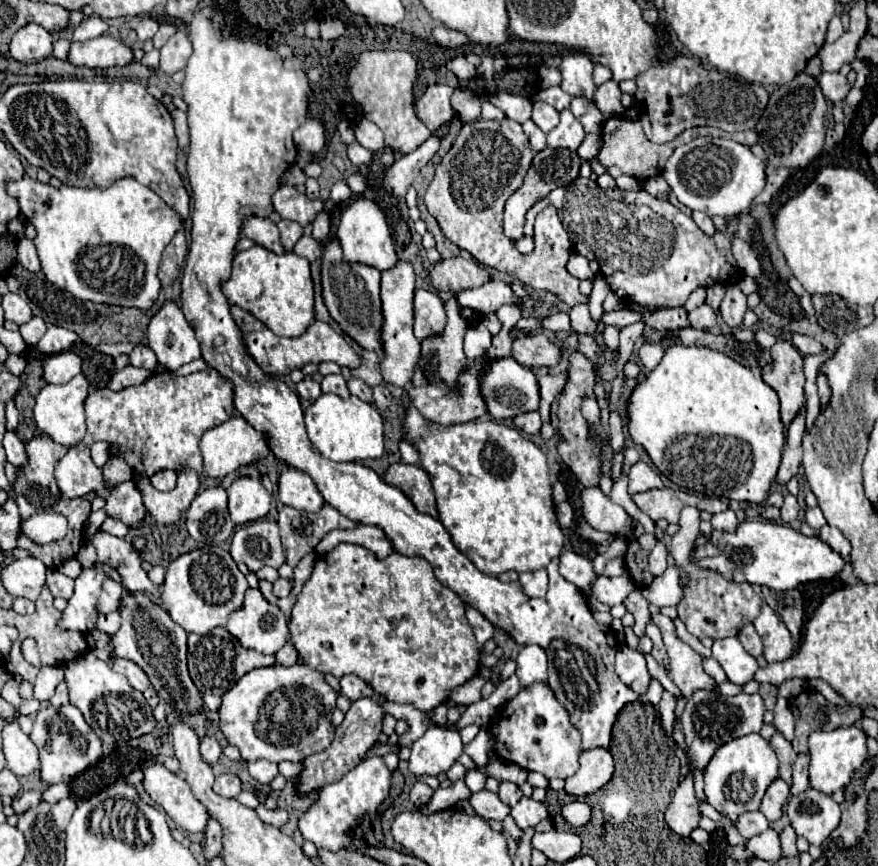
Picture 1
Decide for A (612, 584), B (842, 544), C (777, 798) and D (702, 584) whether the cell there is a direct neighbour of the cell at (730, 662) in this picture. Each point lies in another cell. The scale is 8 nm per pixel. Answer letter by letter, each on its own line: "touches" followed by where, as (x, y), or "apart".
A: apart
B: apart
C: apart
D: touches (725, 637)

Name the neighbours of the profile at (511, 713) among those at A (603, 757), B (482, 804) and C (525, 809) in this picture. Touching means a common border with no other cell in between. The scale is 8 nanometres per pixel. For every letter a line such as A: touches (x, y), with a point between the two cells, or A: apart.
A: touches (577, 767)
B: apart
C: apart

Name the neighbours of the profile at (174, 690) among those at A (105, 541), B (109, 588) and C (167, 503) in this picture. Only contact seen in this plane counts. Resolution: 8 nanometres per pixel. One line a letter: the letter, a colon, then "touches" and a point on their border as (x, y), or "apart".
A: touches (146, 597)
B: touches (120, 601)
C: apart

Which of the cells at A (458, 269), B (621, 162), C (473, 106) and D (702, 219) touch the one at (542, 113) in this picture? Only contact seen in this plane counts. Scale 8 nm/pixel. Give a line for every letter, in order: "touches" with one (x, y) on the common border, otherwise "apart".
A: apart
B: apart
C: apart
D: apart

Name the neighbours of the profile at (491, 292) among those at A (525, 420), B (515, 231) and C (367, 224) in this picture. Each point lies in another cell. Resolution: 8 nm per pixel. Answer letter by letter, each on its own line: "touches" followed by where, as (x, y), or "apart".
A: apart
B: apart
C: apart

